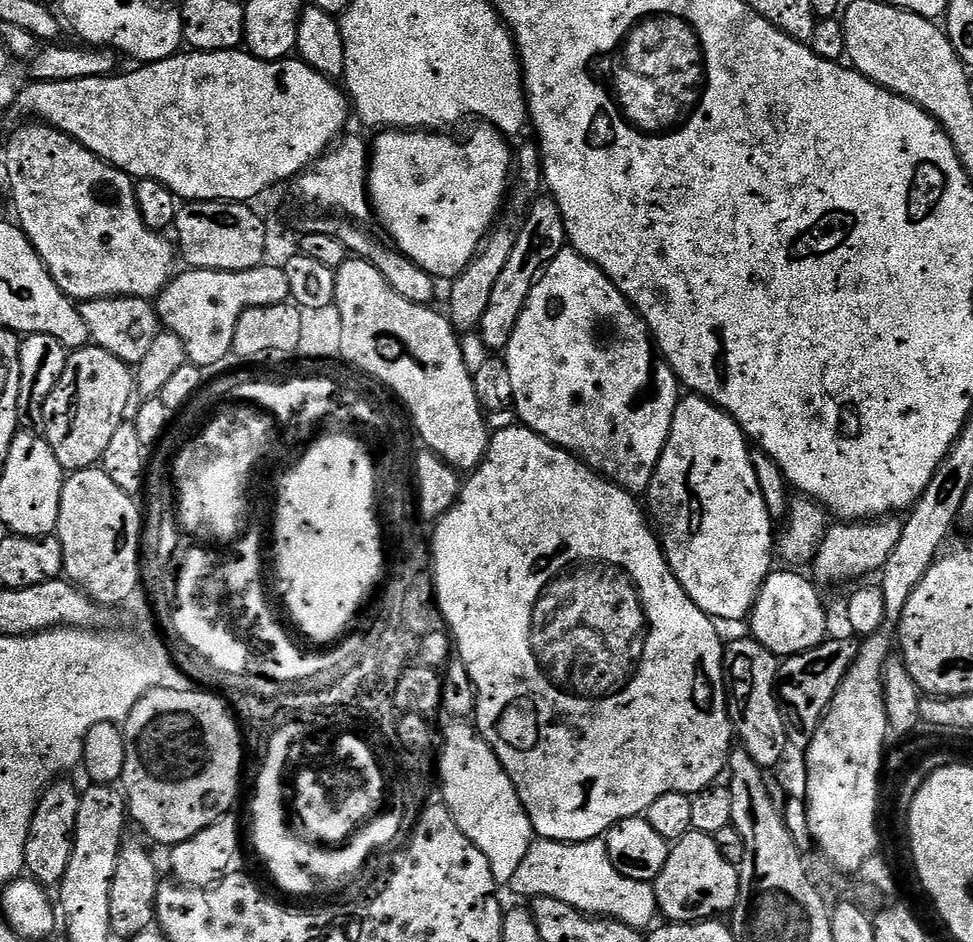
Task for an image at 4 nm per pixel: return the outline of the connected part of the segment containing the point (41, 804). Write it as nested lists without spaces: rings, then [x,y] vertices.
[[[68,778],[57,779],[40,795],[30,826],[30,834],[26,838],[24,855],[24,866],[31,879],[45,886],[58,886],[62,882],[66,866],[70,866],[70,854],[74,850],[79,805],[80,792]]]

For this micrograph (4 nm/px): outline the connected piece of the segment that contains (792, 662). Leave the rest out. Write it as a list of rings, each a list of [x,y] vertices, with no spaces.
[[[825,639],[824,643],[814,646],[797,656],[787,657],[779,665],[776,682],[776,695],[780,702],[780,713],[786,726],[789,744],[807,749],[818,730],[820,720],[828,711],[830,702],[858,651],[855,639],[832,640]]]

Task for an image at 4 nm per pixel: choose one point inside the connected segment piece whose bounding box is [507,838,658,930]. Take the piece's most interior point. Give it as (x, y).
(581, 874)

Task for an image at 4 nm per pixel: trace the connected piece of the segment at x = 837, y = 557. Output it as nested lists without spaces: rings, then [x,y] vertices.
[[[892,514],[887,518],[877,519],[875,522],[836,522],[829,527],[820,540],[819,546],[816,548],[816,555],[810,565],[810,576],[817,585],[824,584],[840,584],[843,580],[850,580],[858,576],[860,578],[868,578],[873,574],[879,573],[884,567],[886,558],[890,558],[890,554],[894,554],[894,546],[898,546],[898,538],[902,538],[902,526],[904,520],[899,515]]]

